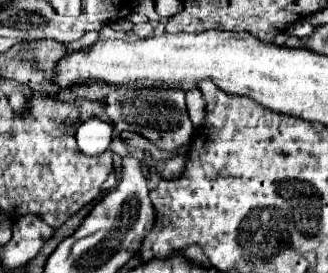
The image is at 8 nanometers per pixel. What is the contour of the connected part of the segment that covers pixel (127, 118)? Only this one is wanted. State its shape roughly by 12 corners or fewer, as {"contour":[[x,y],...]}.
{"contour":[[119,87],[105,97],[115,131],[157,149],[187,145],[181,89]]}

